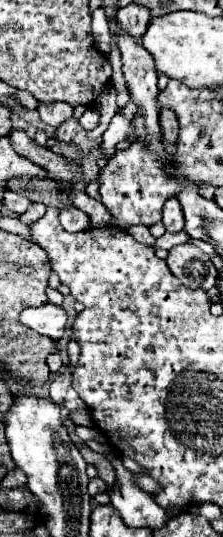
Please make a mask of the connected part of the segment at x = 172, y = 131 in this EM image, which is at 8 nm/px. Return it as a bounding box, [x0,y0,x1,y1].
[160,108,178,144]

